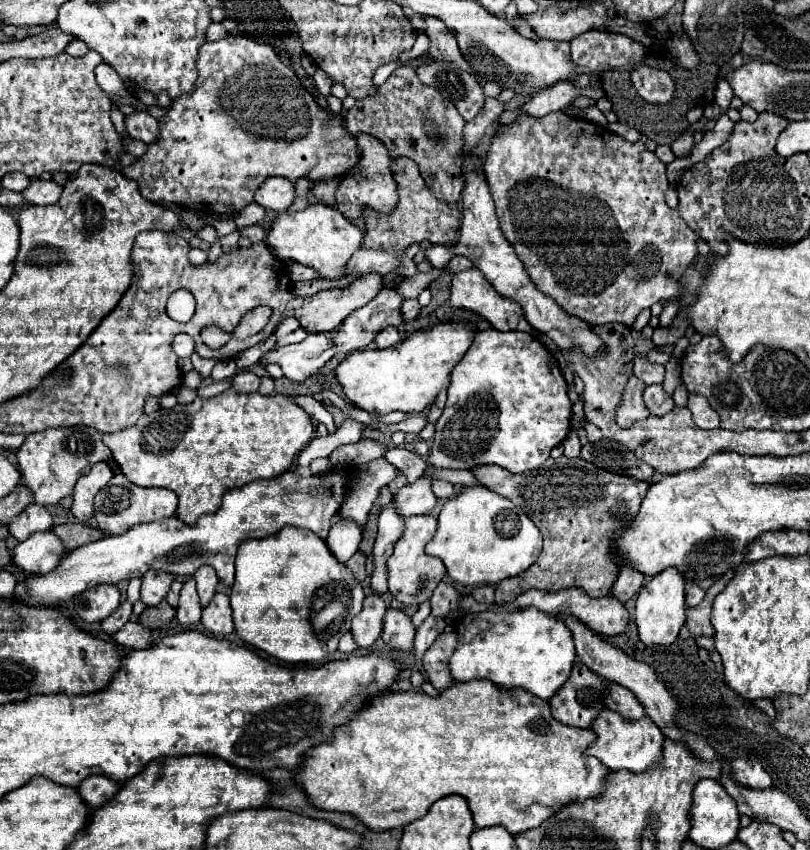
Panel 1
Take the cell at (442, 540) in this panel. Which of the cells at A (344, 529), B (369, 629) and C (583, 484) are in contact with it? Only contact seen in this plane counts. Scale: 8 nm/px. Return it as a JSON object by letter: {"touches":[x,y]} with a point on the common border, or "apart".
{"A":"apart","B":"apart","C":{"touches":[528,518]}}

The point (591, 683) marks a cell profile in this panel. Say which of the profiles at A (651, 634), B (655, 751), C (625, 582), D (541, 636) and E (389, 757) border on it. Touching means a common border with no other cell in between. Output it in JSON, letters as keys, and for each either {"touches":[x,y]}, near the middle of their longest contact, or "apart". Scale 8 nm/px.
{"A":"apart","B":{"touches":[596,717]},"C":"apart","D":{"touches":[565,682]},"E":{"touches":[562,722]}}

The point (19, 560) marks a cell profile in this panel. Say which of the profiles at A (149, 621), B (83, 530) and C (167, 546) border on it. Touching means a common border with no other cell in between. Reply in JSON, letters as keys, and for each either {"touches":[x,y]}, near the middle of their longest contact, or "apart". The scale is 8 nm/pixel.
{"A":"apart","B":{"touches":[60,539]},"C":{"touches":[51,570]}}

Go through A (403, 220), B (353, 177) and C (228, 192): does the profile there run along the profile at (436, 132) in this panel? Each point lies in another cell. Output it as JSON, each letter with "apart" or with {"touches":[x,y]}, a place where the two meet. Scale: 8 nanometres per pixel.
{"A":{"touches":[424,180]},"B":{"touches":[378,140]},"C":{"touches":[347,129]}}

